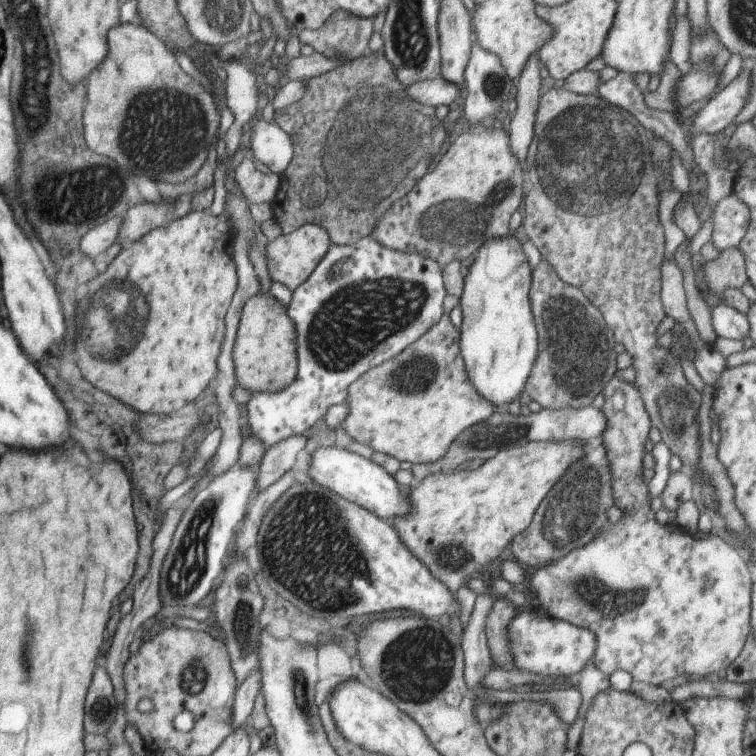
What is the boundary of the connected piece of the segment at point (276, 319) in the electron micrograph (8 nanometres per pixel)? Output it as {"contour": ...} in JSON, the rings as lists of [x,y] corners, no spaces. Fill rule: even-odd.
{"contour":[[[258,292],[252,298],[246,300],[241,312],[236,340],[232,348],[232,360],[234,361],[235,377],[238,384],[252,393],[280,392],[288,388],[294,382],[296,376],[296,332],[292,334],[292,318],[286,316],[286,308],[272,298],[271,292]]]}

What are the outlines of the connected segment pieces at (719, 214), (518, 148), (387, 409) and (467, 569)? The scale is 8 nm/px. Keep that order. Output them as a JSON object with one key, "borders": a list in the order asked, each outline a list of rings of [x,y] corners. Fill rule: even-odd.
{"borders":[[[[733,193],[718,202],[713,211],[711,242],[719,250],[738,247],[750,226],[750,210]]],[[[536,55],[526,64],[522,78],[517,80],[517,94],[514,96],[517,104],[516,111],[509,116],[507,127],[512,137],[513,152],[526,160],[528,147],[534,138],[534,123],[540,98],[540,66]]],[[[443,314],[441,322],[410,344],[400,355],[394,356],[372,371],[365,372],[349,391],[348,416],[342,427],[356,442],[369,445],[375,452],[388,454],[400,462],[431,463],[444,459],[446,452],[470,427],[484,423],[494,414],[494,404],[486,400],[464,372],[464,357],[460,356],[461,332],[458,332],[449,315]]],[[[562,440],[562,442],[529,442],[524,446],[506,448],[492,459],[483,461],[475,469],[454,470],[448,474],[434,474],[419,483],[407,487],[413,501],[413,514],[395,521],[401,540],[429,566],[438,580],[446,580],[454,594],[464,586],[470,576],[484,570],[496,560],[502,550],[533,522],[537,508],[544,502],[553,487],[569,472],[570,466],[585,458],[585,442]]]]}

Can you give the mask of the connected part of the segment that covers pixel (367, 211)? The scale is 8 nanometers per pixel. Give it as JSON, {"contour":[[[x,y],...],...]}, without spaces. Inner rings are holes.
{"contour":[[[369,52],[357,59],[348,61],[344,66],[340,66],[336,70],[330,70],[328,76],[328,86],[322,91],[322,96],[318,96],[318,92],[314,94],[316,88],[310,84],[310,98],[314,98],[314,100],[294,104],[296,114],[288,116],[288,120],[284,118],[284,122],[282,122],[282,128],[288,133],[292,144],[294,144],[294,158],[282,175],[280,194],[276,200],[271,201],[273,216],[286,232],[297,231],[305,224],[323,224],[326,228],[330,228],[332,238],[336,241],[336,244],[358,244],[358,240],[365,239],[366,236],[373,237],[374,232],[378,230],[378,224],[385,218],[386,212],[390,212],[390,208],[394,206],[394,203],[402,200],[403,196],[408,196],[422,182],[426,173],[438,164],[438,156],[442,156],[442,148],[446,148],[446,141],[452,141],[457,131],[446,128],[443,118],[436,114],[437,107],[428,107],[427,104],[420,104],[418,100],[410,98],[409,86],[402,84],[398,77],[398,70],[390,64],[390,61],[382,52]],[[302,108],[306,108],[306,120],[298,120],[298,116],[302,116]]]}

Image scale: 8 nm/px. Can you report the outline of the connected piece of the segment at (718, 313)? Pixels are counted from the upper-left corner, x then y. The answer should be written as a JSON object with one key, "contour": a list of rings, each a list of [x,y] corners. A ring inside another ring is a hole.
{"contour":[[[721,301],[712,309],[711,324],[718,337],[744,340],[750,334],[750,322],[745,314]]]}

